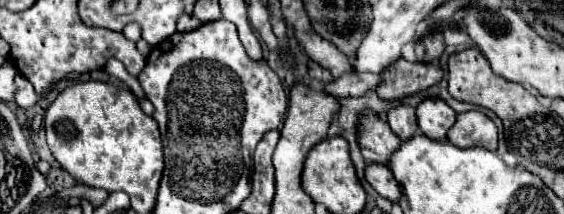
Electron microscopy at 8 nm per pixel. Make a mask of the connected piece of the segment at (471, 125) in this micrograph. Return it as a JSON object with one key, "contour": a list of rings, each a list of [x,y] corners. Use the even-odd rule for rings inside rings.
{"contour":[[[472,110],[456,116],[456,122],[448,132],[448,140],[460,148],[482,146],[494,152],[498,146],[498,128],[486,114]]]}

